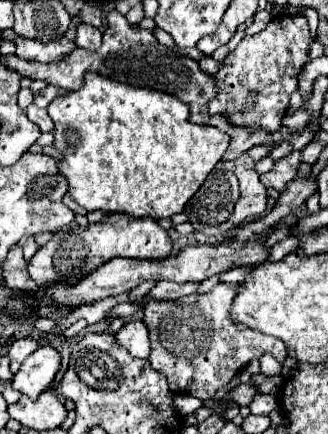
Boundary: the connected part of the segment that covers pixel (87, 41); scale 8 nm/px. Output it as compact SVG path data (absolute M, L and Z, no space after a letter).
M82 23L82 25L78 27L76 45L78 45L78 47L84 47L84 49L88 49L88 51L96 51L96 49L102 45L102 33L100 33L100 29Z

